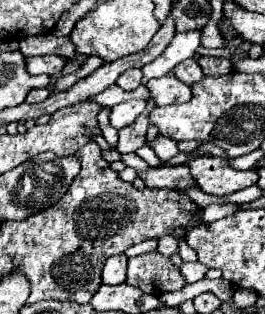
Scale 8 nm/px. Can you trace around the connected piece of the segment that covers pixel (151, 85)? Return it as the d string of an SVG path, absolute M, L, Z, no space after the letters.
M173 73L159 79L151 79L147 83L147 89L157 105L175 105L191 99L191 87L181 83Z

